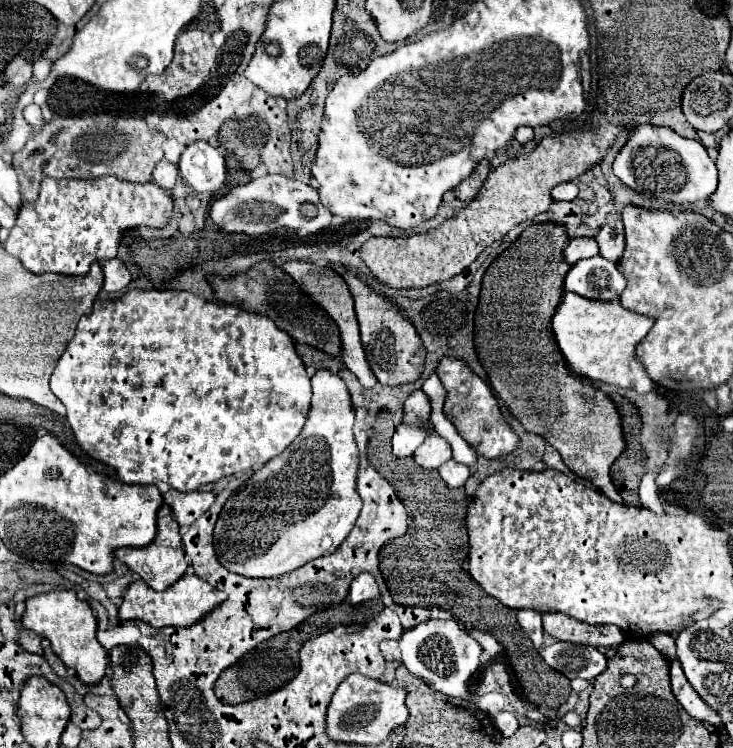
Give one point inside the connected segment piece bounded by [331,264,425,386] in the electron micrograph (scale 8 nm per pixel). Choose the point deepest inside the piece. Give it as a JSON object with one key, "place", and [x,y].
{"place":[394,352]}

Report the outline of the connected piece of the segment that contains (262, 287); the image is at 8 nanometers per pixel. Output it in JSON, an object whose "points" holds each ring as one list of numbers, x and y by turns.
{"points":[[259,262,255,264,247,274,239,274,233,280,211,280,213,290,221,302,233,304,241,310,261,314,271,318,283,332,287,332,295,342,309,344,333,358,341,358,341,334,337,324,331,320,331,316,315,304,303,290,301,286,279,266,273,262]]}

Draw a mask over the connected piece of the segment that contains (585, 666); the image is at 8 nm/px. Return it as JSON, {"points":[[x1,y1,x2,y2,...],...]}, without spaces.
{"points":[[557,642,549,648,541,650,543,660,569,680,583,678,593,680,601,672,607,670,607,656,593,646,571,644,571,642]]}

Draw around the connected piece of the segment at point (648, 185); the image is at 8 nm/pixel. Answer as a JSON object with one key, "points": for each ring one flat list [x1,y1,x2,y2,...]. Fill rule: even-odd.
{"points":[[639,124,613,162,615,176,635,192,651,192,667,202,699,202,707,200,717,188,717,168,703,144,679,136,673,128]]}

